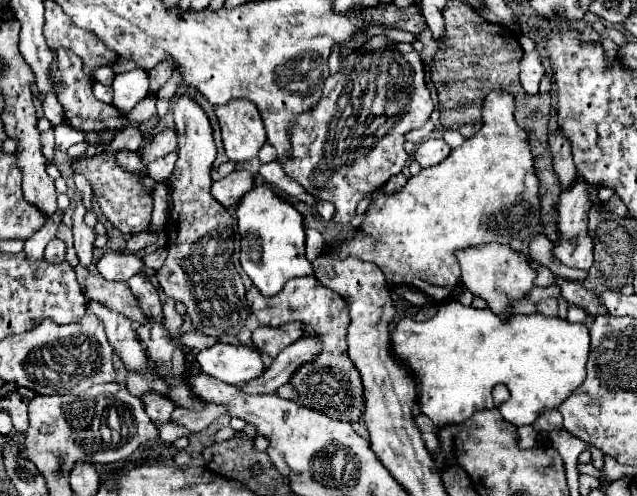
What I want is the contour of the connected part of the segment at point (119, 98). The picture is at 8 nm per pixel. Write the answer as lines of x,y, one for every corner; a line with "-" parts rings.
134,68
130,72
116,74
112,90
114,90
114,106
120,112
128,114
134,108
134,104
142,96
148,94
148,90
150,90
150,76
142,68

